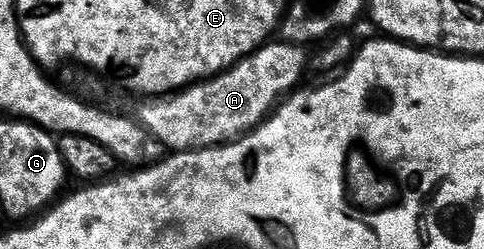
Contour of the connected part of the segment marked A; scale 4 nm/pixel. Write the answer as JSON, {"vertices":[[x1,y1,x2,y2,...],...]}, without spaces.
{"vertices":[[286,42,275,43,264,44,245,59,238,60,227,71,220,72,209,80,200,80,197,84,165,96,144,99,140,103,143,105,139,112,137,111,139,123,145,125,163,143,164,149,172,153,193,152,196,148,217,148,246,136,275,111,284,97,300,87,299,79,302,78,303,71,308,71,309,68,309,52,306,47]]}

